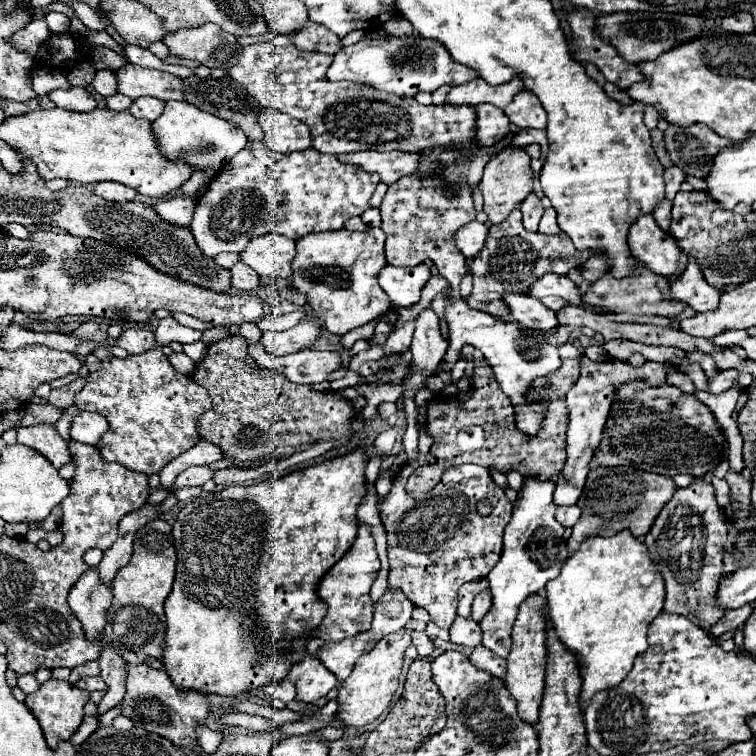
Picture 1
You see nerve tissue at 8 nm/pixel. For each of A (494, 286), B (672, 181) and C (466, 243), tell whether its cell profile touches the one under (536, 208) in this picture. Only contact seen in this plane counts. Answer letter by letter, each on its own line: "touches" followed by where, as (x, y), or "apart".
A: touches (522, 223)
B: apart
C: apart

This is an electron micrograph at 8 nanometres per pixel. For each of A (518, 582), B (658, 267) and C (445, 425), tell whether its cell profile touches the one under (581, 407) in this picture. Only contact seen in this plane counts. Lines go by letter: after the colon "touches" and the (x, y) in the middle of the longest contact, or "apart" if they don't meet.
A: touches (553, 494)
B: apart
C: touches (565, 439)

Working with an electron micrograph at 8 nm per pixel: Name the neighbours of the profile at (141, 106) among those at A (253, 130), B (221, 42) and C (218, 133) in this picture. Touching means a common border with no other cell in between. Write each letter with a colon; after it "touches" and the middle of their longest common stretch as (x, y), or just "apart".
A: apart
B: apart
C: touches (160, 113)

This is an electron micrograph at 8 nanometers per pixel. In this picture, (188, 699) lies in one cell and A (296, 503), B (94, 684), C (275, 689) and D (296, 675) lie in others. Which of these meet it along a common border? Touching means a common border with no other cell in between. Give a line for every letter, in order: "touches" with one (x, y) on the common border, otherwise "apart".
A: touches (181, 688)
B: apart
C: apart
D: apart

